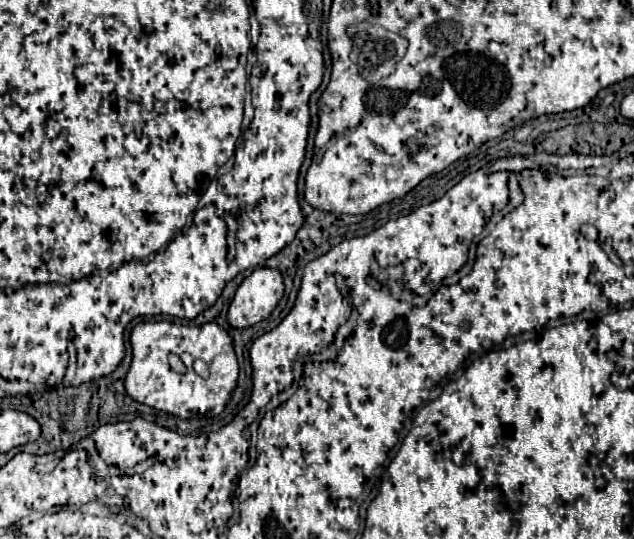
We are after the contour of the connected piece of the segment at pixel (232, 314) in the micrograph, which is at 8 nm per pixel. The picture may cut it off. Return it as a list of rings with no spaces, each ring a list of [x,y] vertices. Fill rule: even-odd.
[[[254,269],[240,287],[228,307],[228,323],[232,327],[252,327],[266,319],[284,295],[282,275],[276,269]]]

